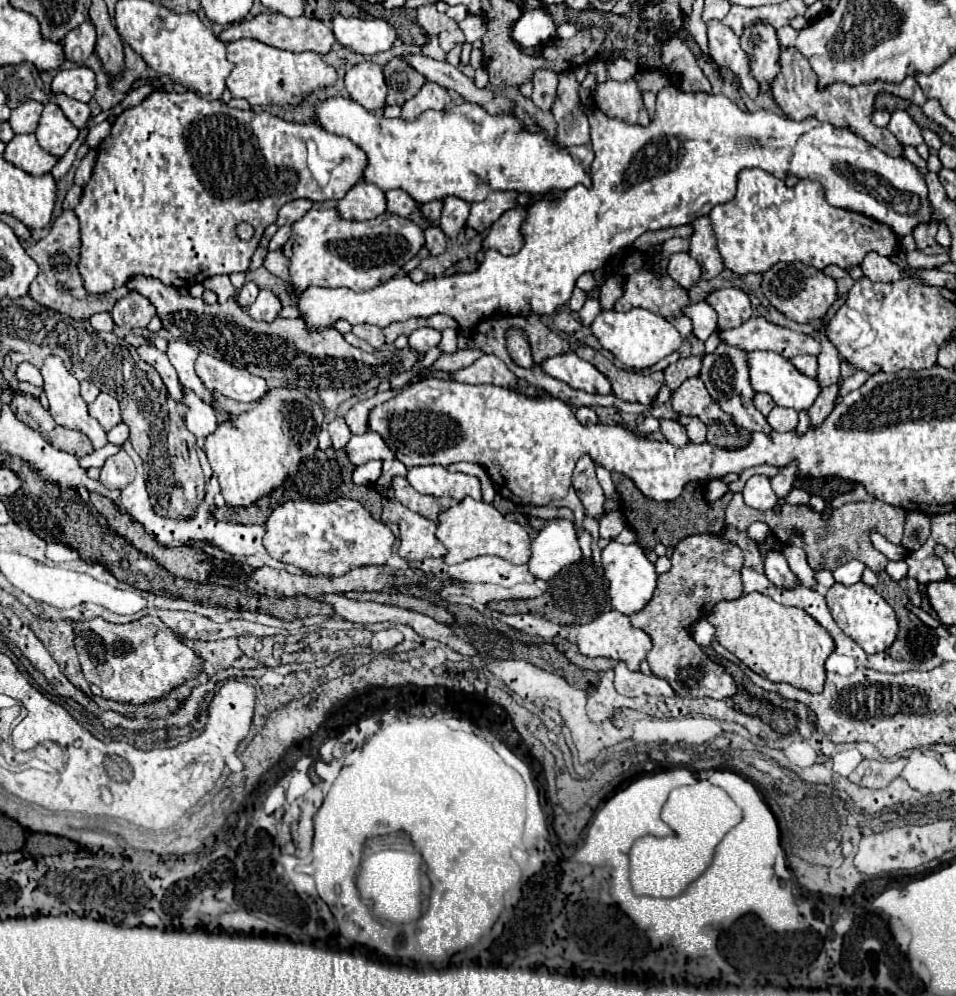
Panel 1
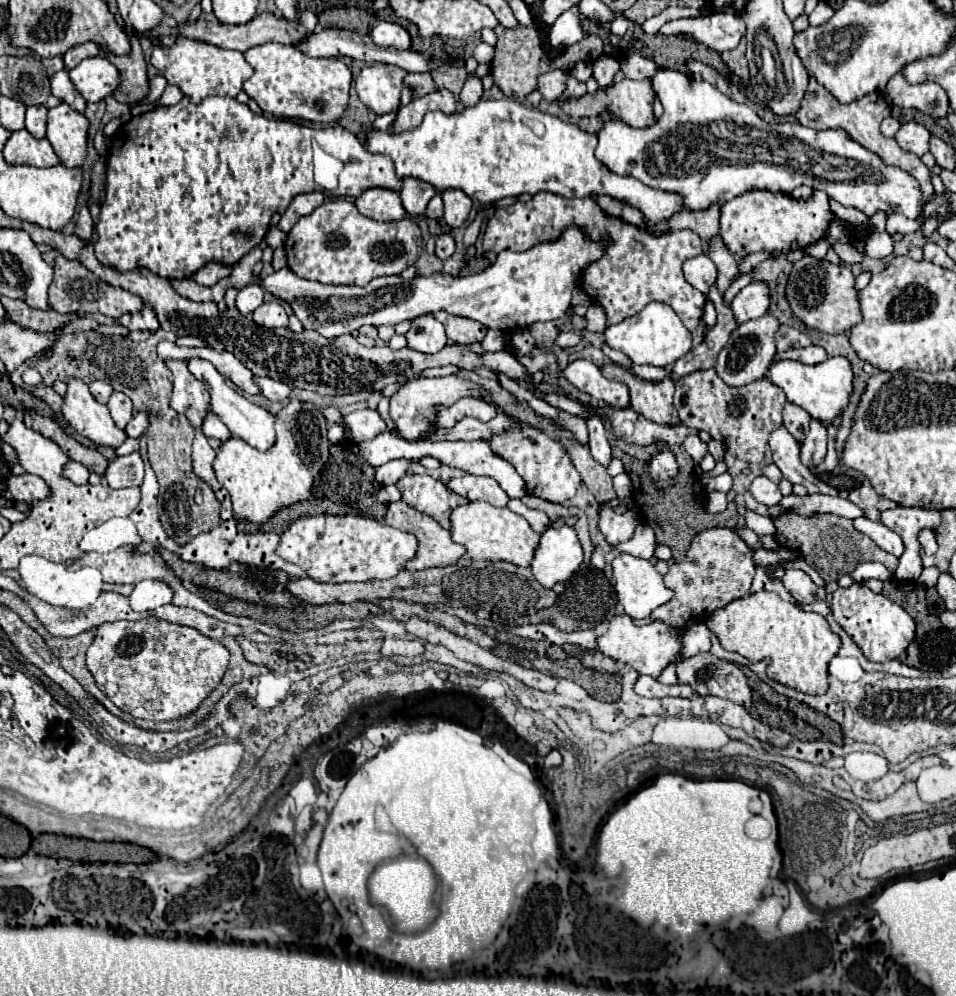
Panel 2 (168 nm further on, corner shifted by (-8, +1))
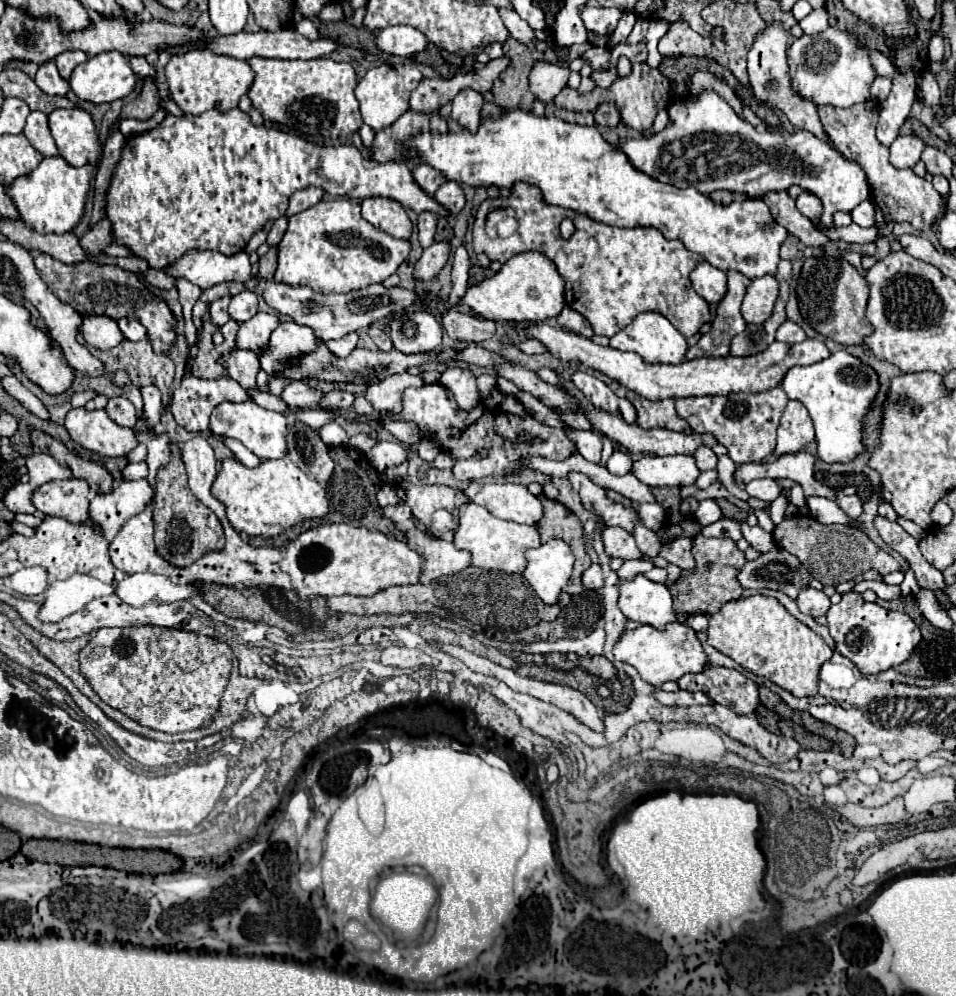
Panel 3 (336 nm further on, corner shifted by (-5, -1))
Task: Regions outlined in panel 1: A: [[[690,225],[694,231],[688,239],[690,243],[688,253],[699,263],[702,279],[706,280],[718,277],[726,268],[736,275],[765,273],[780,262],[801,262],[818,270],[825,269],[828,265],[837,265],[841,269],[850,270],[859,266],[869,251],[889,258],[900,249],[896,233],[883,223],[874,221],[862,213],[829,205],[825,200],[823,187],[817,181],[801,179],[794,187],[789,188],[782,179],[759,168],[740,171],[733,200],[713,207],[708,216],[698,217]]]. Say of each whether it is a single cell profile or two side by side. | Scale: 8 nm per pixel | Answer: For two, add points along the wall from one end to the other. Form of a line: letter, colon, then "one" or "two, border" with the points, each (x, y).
A: two, border (708, 216), (716, 247), (722, 263), (726, 267)

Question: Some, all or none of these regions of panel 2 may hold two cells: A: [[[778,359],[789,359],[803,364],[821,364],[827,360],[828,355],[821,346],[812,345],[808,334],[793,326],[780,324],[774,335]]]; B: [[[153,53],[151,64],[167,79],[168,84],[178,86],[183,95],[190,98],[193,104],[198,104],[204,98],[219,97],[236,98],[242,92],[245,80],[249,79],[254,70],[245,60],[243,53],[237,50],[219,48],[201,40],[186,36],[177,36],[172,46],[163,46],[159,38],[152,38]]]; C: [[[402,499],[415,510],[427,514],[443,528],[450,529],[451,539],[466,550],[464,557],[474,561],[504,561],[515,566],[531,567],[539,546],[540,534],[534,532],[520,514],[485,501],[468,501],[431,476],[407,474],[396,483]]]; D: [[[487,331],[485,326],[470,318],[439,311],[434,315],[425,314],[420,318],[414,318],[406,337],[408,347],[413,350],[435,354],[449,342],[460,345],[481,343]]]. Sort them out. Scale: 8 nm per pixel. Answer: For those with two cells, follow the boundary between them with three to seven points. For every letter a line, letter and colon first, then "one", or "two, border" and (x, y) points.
A: two, border (811, 345), (798, 348), (793, 347), (779, 354)
B: one
C: two, border (468, 502), (458, 505), (450, 513), (450, 528)
D: two, border (434, 315), (444, 328), (445, 335), (449, 341)

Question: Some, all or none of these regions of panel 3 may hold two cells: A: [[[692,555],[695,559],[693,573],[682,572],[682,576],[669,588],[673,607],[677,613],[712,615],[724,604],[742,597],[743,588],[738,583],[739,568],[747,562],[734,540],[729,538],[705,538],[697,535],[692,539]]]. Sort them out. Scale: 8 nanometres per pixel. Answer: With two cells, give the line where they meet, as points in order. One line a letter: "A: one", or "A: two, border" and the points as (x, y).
A: one

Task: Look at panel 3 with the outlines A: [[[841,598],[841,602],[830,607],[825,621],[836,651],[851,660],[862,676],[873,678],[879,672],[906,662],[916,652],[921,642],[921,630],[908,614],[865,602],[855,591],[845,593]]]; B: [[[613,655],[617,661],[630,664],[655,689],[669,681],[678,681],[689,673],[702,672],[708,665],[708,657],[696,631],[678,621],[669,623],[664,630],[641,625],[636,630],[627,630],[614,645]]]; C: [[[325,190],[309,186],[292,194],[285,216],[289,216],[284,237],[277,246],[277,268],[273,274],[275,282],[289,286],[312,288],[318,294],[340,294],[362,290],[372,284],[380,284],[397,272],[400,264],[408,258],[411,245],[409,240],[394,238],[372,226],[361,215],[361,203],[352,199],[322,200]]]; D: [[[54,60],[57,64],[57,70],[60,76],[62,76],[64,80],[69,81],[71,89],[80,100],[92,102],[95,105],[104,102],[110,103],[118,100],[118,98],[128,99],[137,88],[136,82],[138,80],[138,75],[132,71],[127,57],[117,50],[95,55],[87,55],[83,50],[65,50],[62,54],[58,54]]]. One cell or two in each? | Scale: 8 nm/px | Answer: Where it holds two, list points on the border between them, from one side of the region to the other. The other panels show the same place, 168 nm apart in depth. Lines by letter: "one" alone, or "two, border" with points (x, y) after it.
A: one
B: one
C: two, border (321, 200), (305, 208), (289, 217)
D: two, border (88, 55), (71, 72), (69, 80)

